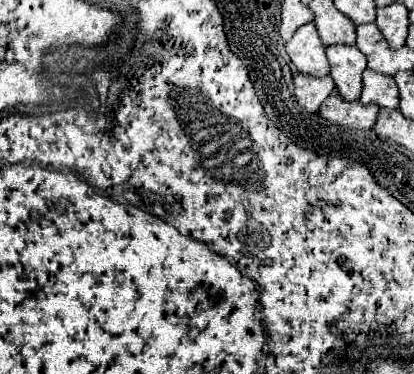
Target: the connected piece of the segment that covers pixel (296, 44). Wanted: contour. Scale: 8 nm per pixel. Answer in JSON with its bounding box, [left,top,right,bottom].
[286,23,328,77]

